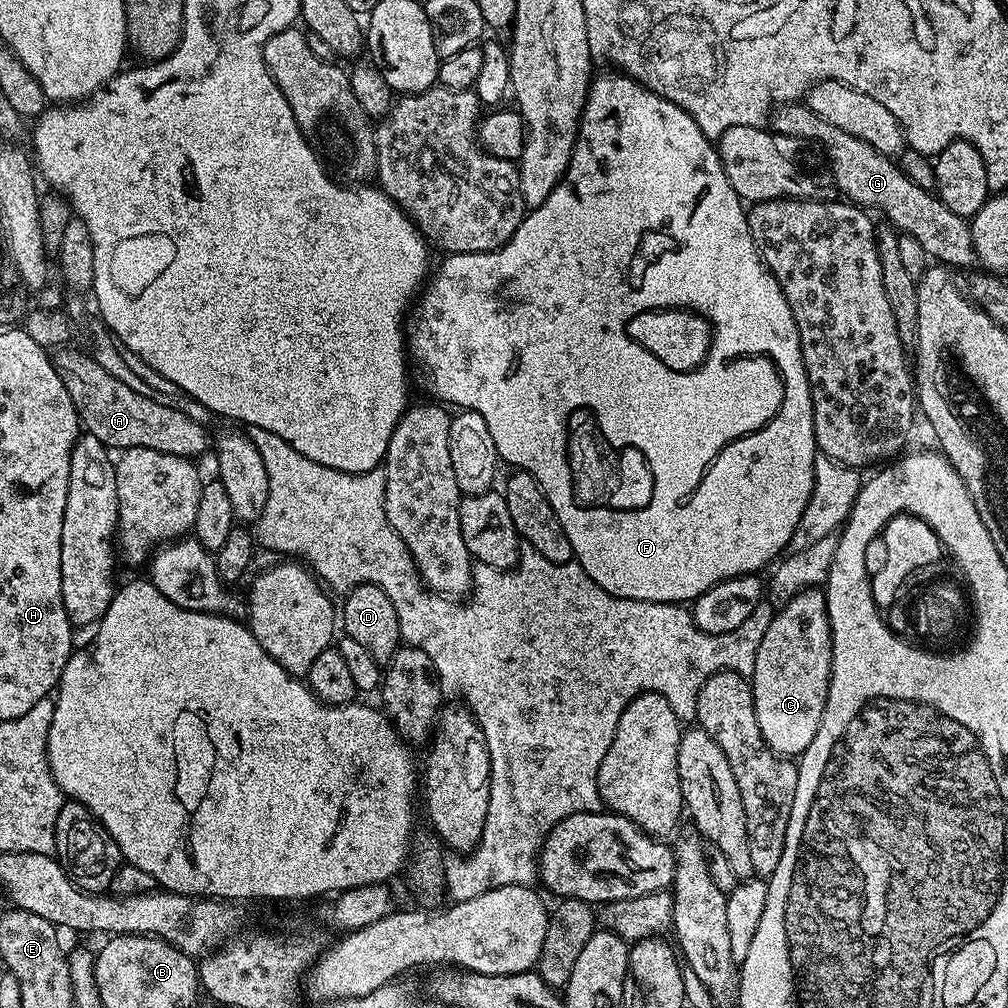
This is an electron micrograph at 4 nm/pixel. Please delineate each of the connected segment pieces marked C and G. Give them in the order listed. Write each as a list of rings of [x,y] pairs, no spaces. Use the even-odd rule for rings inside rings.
[[[808,587],[790,598],[788,603],[773,615],[770,627],[762,638],[762,646],[758,646],[754,670],[750,677],[758,728],[762,730],[767,745],[777,755],[785,758],[799,757],[808,749],[810,742],[814,742],[814,734],[826,710],[826,698],[831,681],[832,631],[828,621],[828,603],[819,587]]]
[[[804,102],[779,105],[771,113],[770,128],[781,137],[797,136],[800,140],[813,140],[820,144],[829,166],[832,167],[832,180],[840,187],[839,195],[845,201],[865,210],[877,208],[897,233],[918,238],[922,250],[926,250],[933,261],[953,269],[973,267],[976,264],[969,221],[954,214],[950,206],[941,202],[939,195],[912,182],[895,159],[883,156],[878,150],[874,150],[874,146],[862,142],[862,138],[854,138],[854,134],[846,134],[846,130],[830,126],[830,122],[822,122],[822,118],[811,112]]]

